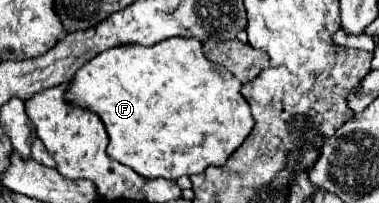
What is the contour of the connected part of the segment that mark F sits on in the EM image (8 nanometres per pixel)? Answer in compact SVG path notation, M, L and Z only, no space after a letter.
M176 36L154 46L122 44L98 54L74 74L66 98L76 106L98 112L110 136L108 152L116 162L130 166L144 178L178 180L180 176L200 174L208 166L222 166L246 140L256 122L240 88L242 82L234 74L210 68L200 40Z

